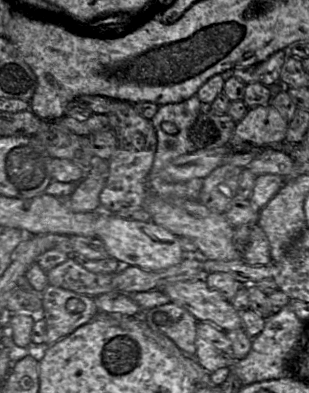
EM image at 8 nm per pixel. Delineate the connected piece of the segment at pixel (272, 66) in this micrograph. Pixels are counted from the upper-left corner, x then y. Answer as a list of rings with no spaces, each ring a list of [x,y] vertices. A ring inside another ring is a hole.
[[[288,49],[276,51],[263,61],[234,68],[234,76],[245,84],[261,82],[267,86],[276,85],[280,82],[281,69],[288,55]]]

